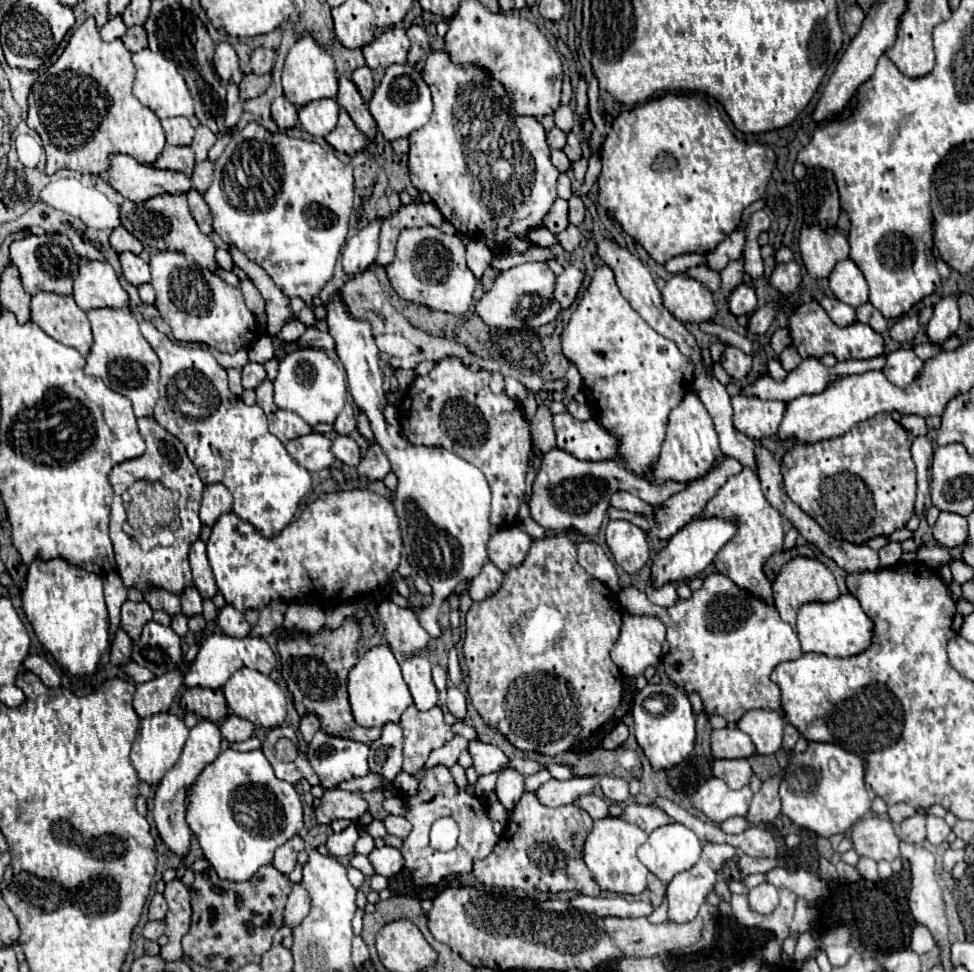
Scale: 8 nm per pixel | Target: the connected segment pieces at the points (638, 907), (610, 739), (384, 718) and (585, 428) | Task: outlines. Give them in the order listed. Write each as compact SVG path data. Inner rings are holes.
M575 895L569 905L595 917L643 917L653 909L643 901L629 901L625 897L587 897Z
M619 723L611 733L607 733L605 737L603 737L603 741L601 741L601 745L605 747L605 749L617 749L617 747L621 747L623 745L623 741L627 739L627 735L629 735L629 731L627 731L627 725L623 725L623 723Z
M377 645L359 657L357 665L349 671L347 689L353 717L363 727L383 727L387 721L397 723L405 707L413 703L409 687L403 681L401 667L387 645Z
M569 412L553 416L557 447L583 461L611 461L617 457L617 439L598 421L579 421Z

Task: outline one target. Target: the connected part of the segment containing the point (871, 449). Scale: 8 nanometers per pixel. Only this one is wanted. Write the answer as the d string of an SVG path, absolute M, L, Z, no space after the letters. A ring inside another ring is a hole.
M879 413L857 423L849 433L813 445L795 443L781 461L787 495L811 515L825 531L851 543L865 543L877 535L891 535L903 529L913 515L915 463L911 459L913 435L889 413ZM809 467L853 467L853 473L829 477L809 475ZM839 515L839 517L837 517Z

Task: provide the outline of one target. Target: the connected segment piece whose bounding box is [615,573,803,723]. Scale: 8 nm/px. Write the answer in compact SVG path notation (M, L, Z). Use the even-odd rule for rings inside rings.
M711 573L705 579L703 589L695 591L693 597L689 599L679 599L669 609L651 603L637 587L625 587L615 597L625 613L655 615L665 623L667 627L667 639L663 645L665 673L669 675L673 683L683 687L687 693L697 691L709 715L721 715L727 721L735 721L735 723L751 709L767 709L767 711L777 711L779 715L783 715L779 687L769 679L769 675L779 663L799 659L803 651L795 631L791 629L789 623L781 621L775 605L771 603L765 605L763 599L737 587L727 575L721 575L721 573Z

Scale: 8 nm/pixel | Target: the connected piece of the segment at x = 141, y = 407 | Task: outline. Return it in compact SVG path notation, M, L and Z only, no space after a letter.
M127 307L91 309L87 311L87 317L91 321L95 343L91 347L91 353L87 355L85 373L101 377L109 389L125 395L133 403L137 417L153 415L153 407L159 397L159 357L141 335L139 323L131 315L131 311Z

